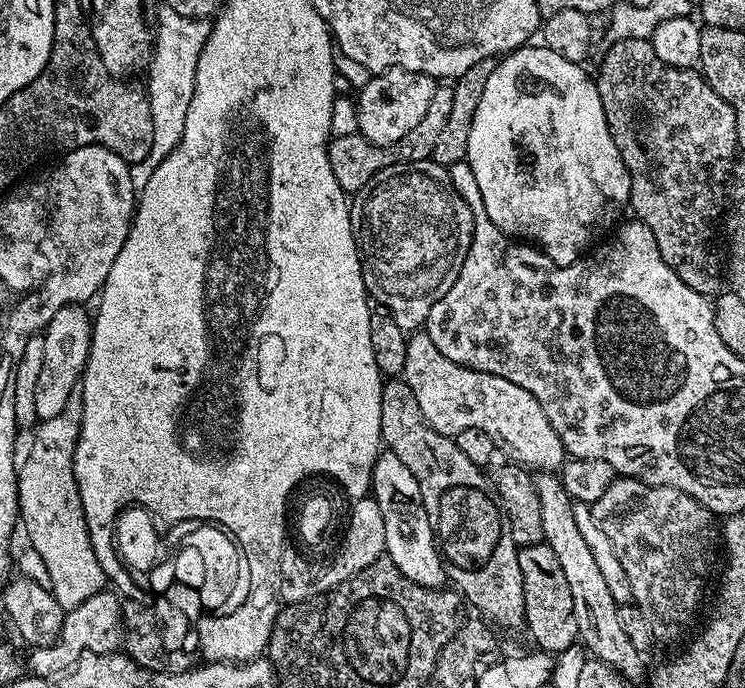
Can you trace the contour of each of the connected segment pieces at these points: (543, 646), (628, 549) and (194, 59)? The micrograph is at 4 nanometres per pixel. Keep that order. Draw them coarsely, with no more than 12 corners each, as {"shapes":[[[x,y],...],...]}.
{"shapes":[[[546,543],[518,551],[537,649],[577,643],[574,598]],[[629,476],[590,507],[660,642],[704,600],[717,517]],[[161,7],[146,69],[154,140],[137,190],[178,146],[207,23]]]}

